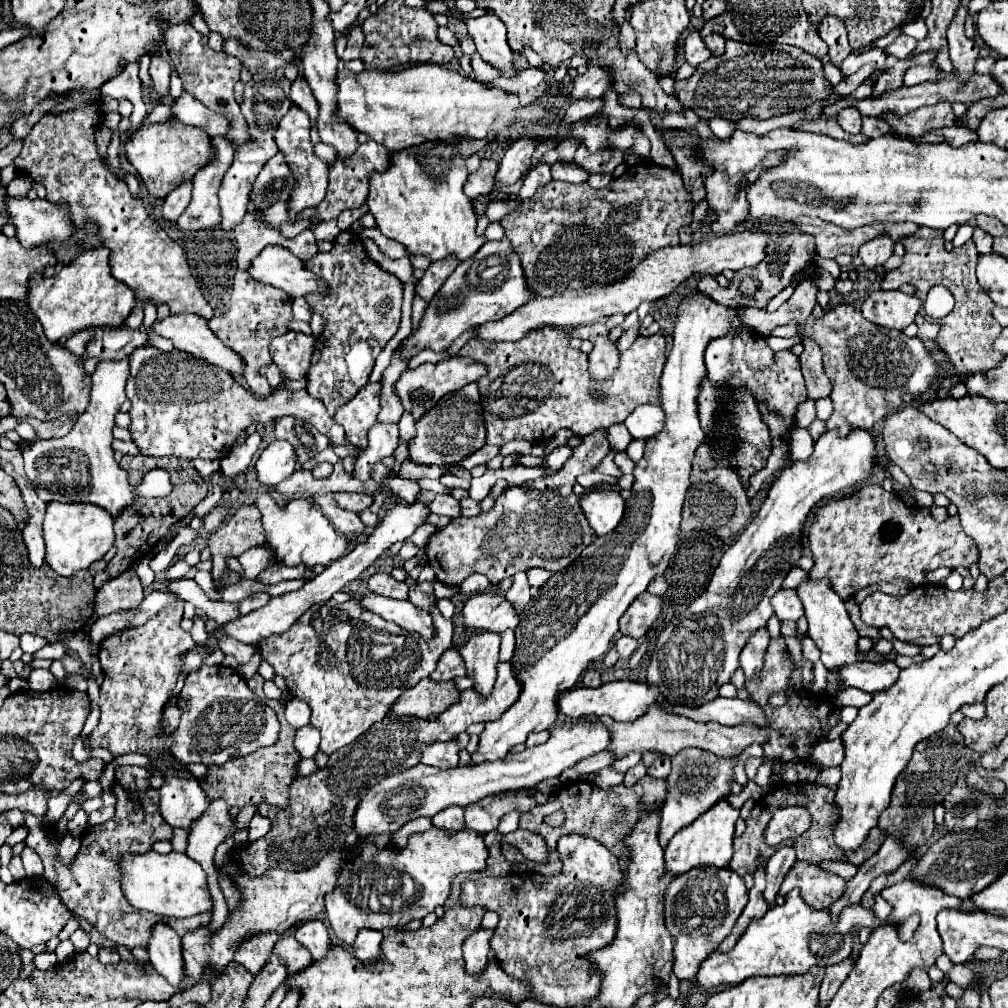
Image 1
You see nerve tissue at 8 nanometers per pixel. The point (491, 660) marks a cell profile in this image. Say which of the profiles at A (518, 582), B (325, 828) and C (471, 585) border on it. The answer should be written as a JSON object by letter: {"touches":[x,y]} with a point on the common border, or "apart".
{"A":"apart","B":{"touches":[492,688]},"C":"apart"}

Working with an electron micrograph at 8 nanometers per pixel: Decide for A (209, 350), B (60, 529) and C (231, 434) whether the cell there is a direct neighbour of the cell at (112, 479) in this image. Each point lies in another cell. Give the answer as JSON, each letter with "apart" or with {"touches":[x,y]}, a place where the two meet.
{"A":"apart","B":{"touches":[84,502]},"C":{"touches":[127,377]}}

